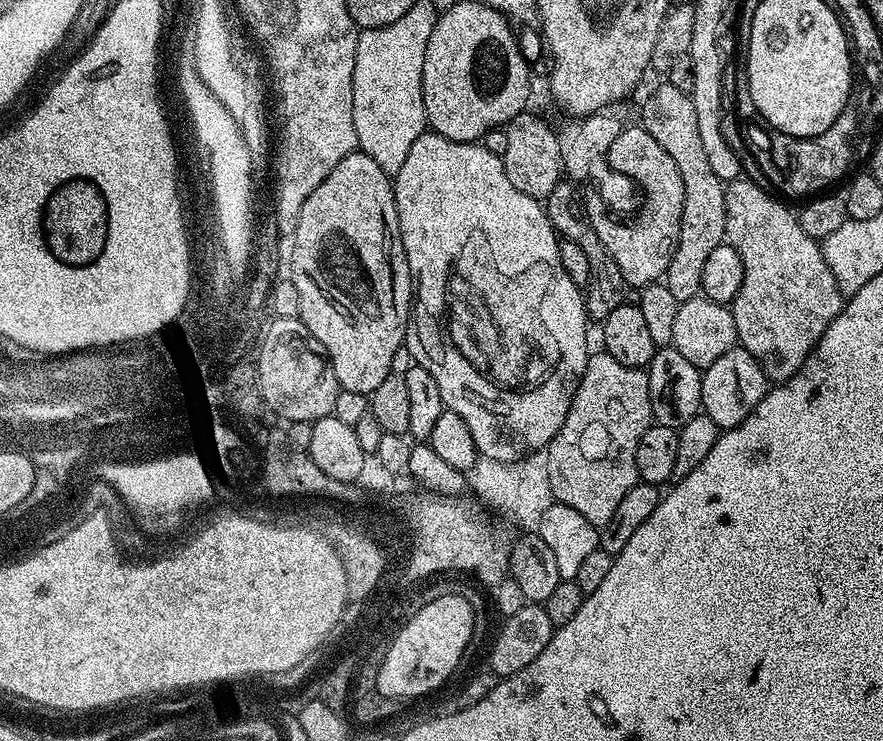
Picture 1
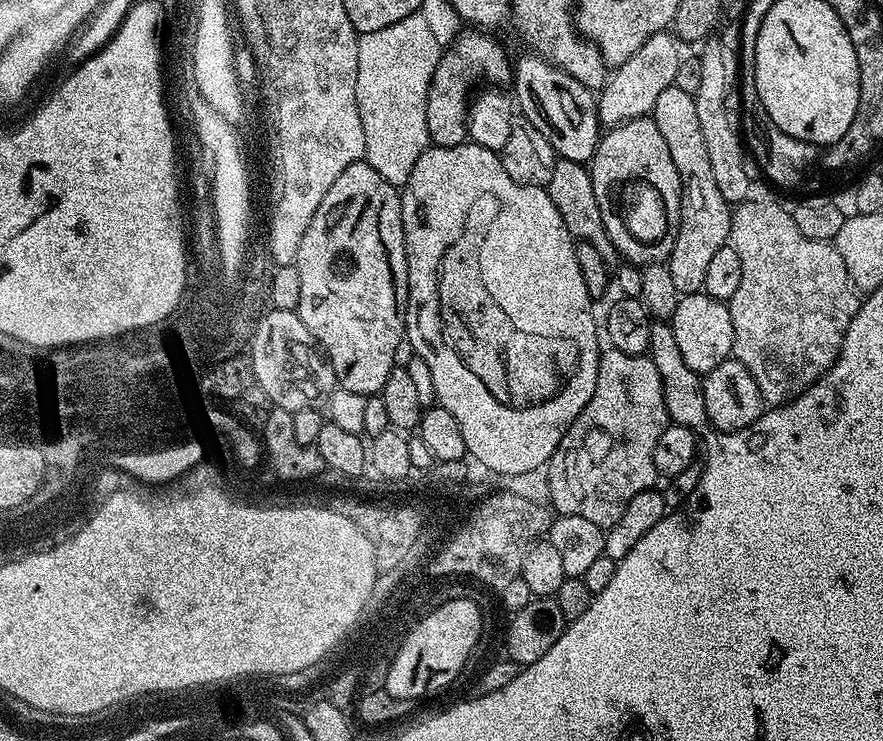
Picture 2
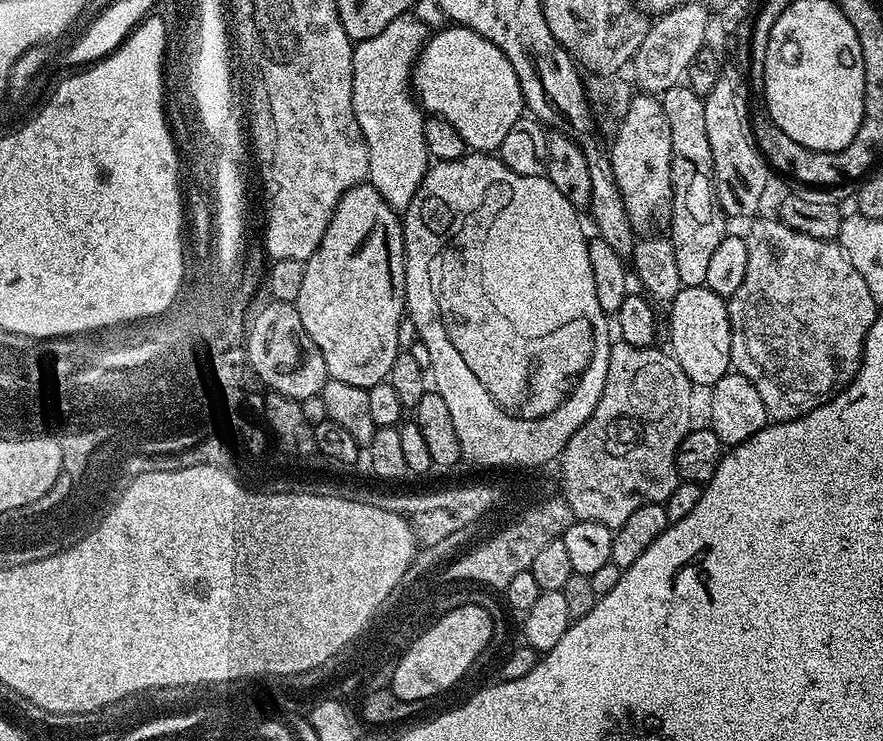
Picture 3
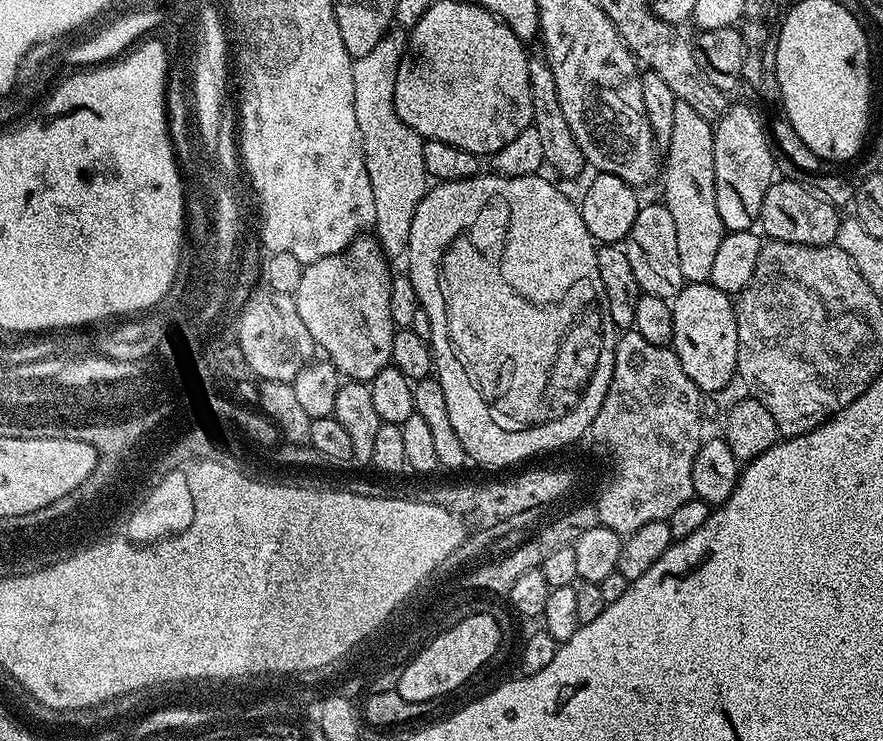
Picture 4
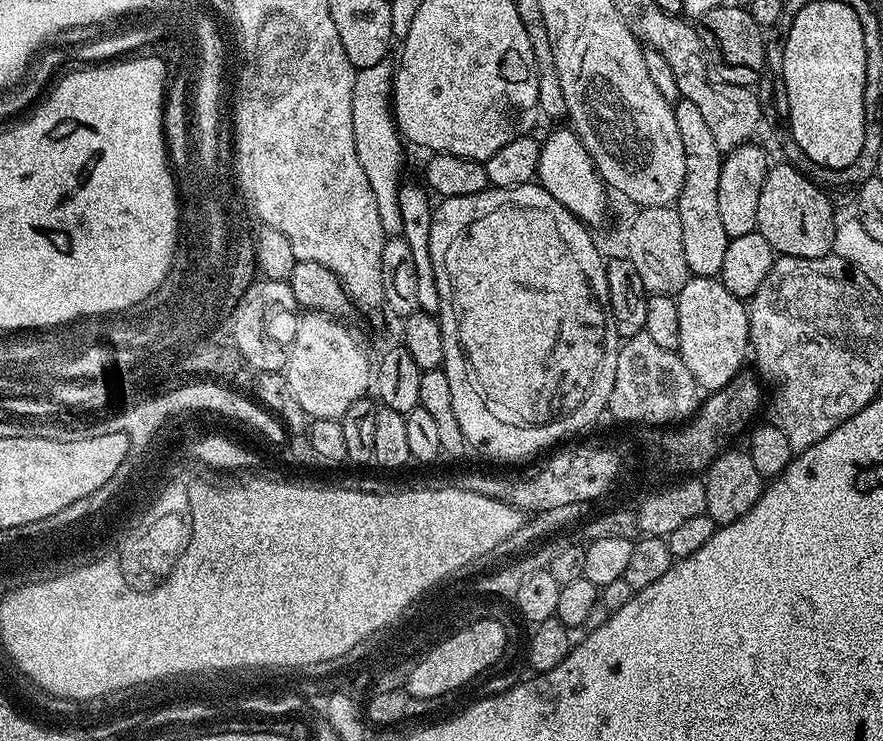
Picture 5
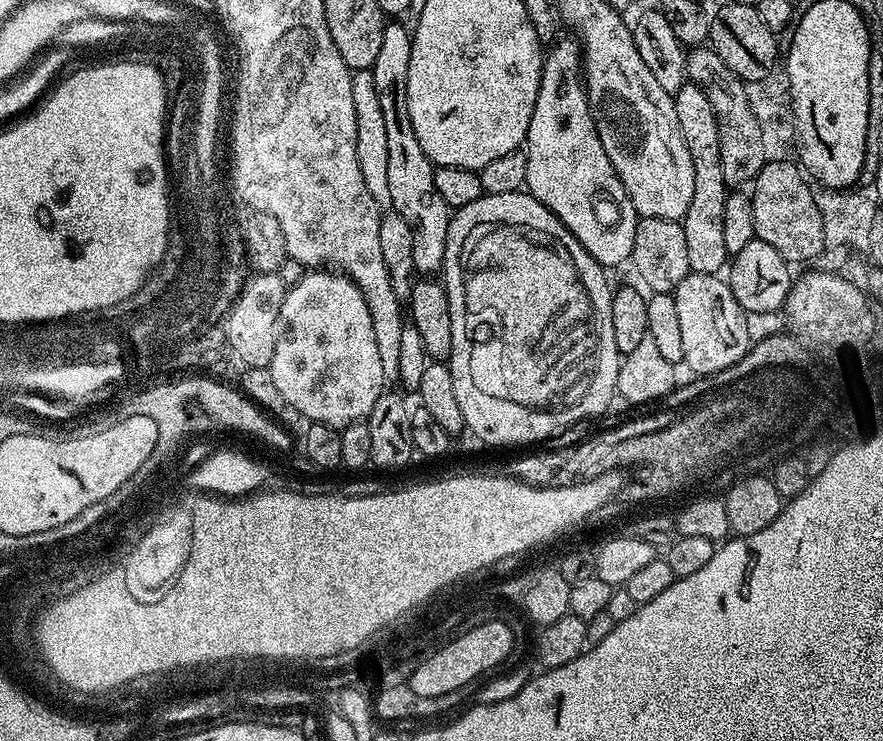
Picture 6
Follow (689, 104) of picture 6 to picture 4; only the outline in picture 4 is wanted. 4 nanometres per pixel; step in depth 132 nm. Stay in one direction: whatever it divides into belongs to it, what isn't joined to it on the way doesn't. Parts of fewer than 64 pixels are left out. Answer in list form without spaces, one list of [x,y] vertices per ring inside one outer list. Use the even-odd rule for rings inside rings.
[[[676,101],[674,127],[670,129],[670,142],[666,146],[668,157],[662,160],[664,196],[662,203],[674,218],[674,230],[678,237],[678,263],[682,278],[690,284],[707,284],[710,269],[718,246],[722,246],[725,226],[722,214],[718,214],[716,183],[714,182],[714,134],[713,125],[698,110]]]

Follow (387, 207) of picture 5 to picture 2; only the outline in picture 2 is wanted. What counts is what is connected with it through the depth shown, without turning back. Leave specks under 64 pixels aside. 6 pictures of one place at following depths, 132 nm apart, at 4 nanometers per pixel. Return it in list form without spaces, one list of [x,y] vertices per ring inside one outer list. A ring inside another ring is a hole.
[[[420,11],[400,19],[399,22],[394,22],[394,26],[386,26],[386,30],[374,30],[373,32],[363,33],[358,39],[358,82],[356,83],[356,101],[358,102],[358,110],[362,118],[362,130],[366,134],[364,160],[370,166],[374,166],[374,170],[378,170],[378,174],[382,174],[382,178],[386,178],[386,182],[390,182],[391,184],[403,186],[410,178],[410,170],[414,170],[414,162],[418,162],[418,158],[430,146],[428,131],[426,130],[426,98],[430,90],[432,75],[440,61],[441,51],[442,46],[438,42],[438,38],[434,38],[434,34],[430,30],[430,25],[427,24],[426,18],[422,18]]]

